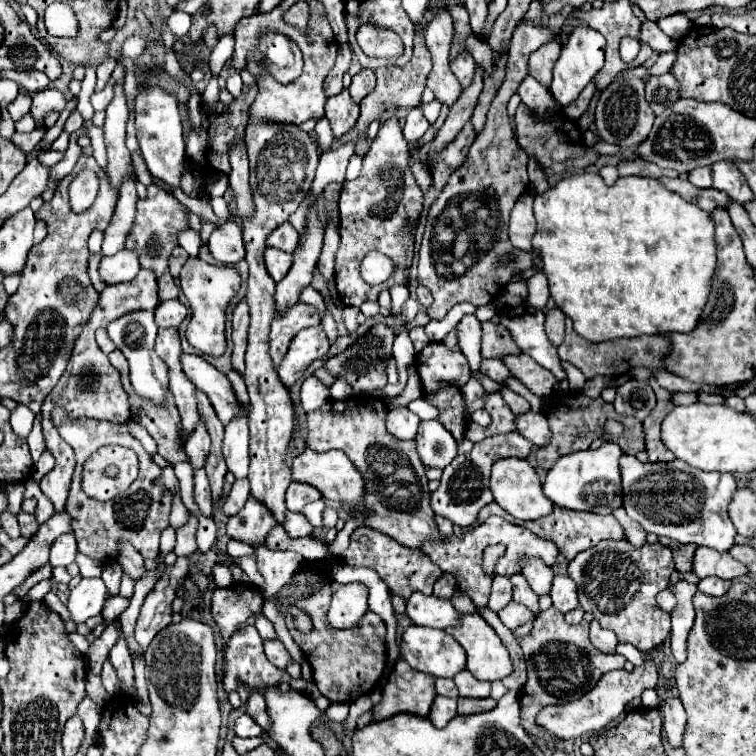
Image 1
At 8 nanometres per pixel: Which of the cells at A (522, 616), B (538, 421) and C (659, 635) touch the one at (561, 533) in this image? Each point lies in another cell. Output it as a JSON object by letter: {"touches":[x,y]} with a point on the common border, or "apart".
{"A":"apart","B":"apart","C":{"touches":[596,544]}}

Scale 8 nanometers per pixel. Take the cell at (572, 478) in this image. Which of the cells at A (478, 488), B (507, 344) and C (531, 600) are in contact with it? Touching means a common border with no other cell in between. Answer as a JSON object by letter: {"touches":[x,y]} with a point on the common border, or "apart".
{"A":"apart","B":"apart","C":"apart"}

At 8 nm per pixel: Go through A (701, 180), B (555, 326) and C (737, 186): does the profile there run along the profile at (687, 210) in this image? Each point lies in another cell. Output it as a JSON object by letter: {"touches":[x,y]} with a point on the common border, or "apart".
{"A":"apart","B":{"touches":[561,311]},"C":"apart"}

